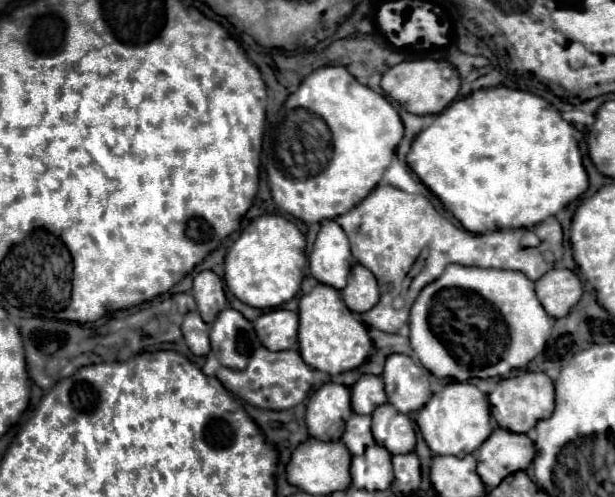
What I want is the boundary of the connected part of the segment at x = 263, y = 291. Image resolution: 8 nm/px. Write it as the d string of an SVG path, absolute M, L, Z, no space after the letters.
M264 214L254 218L248 228L242 230L238 240L228 248L226 254L226 286L244 304L266 310L278 308L292 300L300 292L306 266L306 238L294 222L284 216Z

